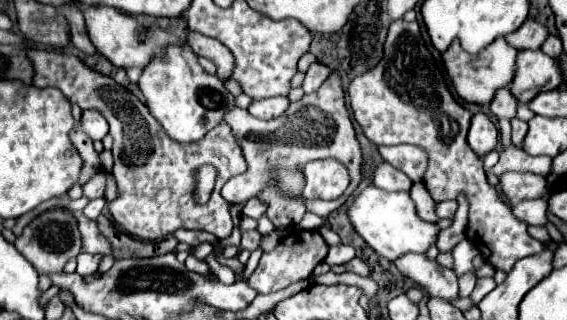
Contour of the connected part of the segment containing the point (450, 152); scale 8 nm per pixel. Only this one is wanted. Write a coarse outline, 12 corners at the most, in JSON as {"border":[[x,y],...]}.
{"border":[[391,22],[351,80],[371,142],[427,152],[435,202],[467,196],[467,240],[493,268],[545,250],[487,182],[473,114],[419,22]]}

